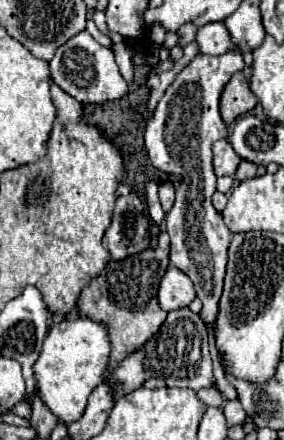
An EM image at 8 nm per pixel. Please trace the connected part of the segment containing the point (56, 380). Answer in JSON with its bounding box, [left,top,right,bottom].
[35,318,109,424]

